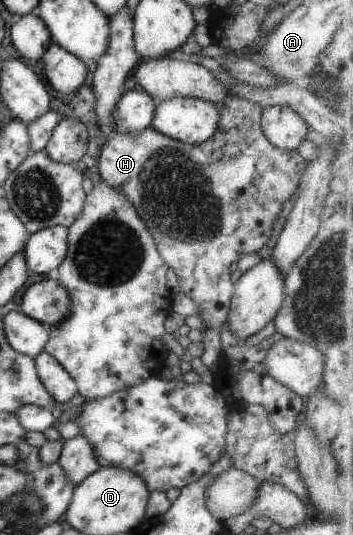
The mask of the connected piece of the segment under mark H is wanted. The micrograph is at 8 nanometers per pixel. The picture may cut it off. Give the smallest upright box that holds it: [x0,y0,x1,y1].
[96,95,307,368]

